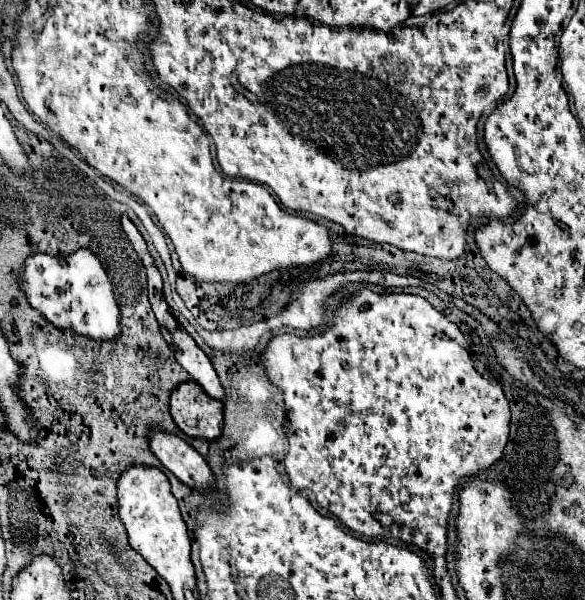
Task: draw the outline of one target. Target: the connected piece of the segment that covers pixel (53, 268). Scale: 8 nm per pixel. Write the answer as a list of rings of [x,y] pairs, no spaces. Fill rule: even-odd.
[[[88,249],[76,251],[64,257],[64,261],[40,253],[28,257],[22,271],[22,289],[30,305],[62,331],[72,329],[76,335],[96,341],[112,341],[120,337],[120,307],[114,299],[112,283],[96,255]]]

